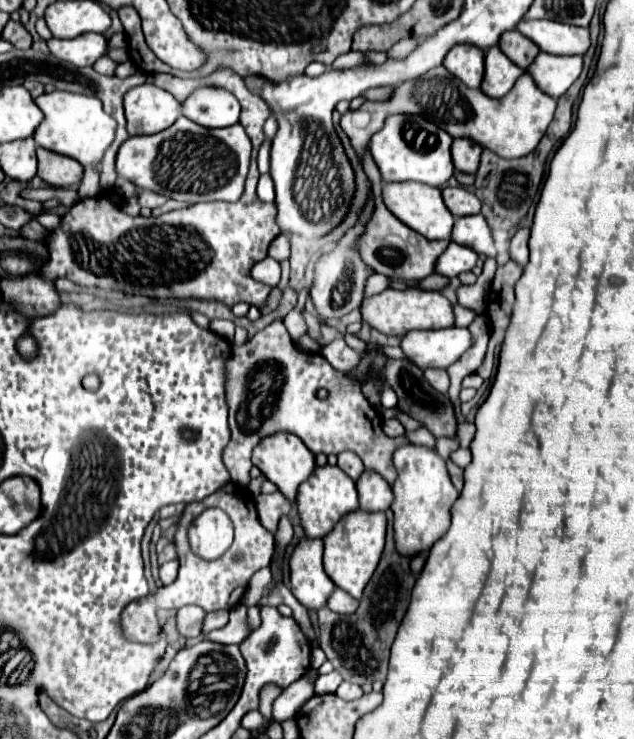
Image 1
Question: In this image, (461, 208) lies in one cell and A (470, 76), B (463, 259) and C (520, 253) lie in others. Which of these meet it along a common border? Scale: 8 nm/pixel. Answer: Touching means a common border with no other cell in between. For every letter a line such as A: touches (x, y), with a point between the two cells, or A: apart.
A: apart
B: apart
C: apart

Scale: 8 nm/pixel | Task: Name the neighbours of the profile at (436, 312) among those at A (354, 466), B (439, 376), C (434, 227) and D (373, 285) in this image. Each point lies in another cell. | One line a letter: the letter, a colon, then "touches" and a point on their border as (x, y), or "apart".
A: apart
B: apart
C: apart
D: touches (377, 293)

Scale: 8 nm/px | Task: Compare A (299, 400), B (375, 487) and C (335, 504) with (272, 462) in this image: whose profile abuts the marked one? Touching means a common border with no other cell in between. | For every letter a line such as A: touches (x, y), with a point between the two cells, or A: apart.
A: touches (280, 432)
B: apart
C: touches (301, 485)

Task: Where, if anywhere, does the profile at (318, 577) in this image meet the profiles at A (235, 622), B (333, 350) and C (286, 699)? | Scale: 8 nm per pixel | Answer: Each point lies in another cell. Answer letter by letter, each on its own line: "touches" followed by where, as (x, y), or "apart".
A: apart
B: apart
C: apart

